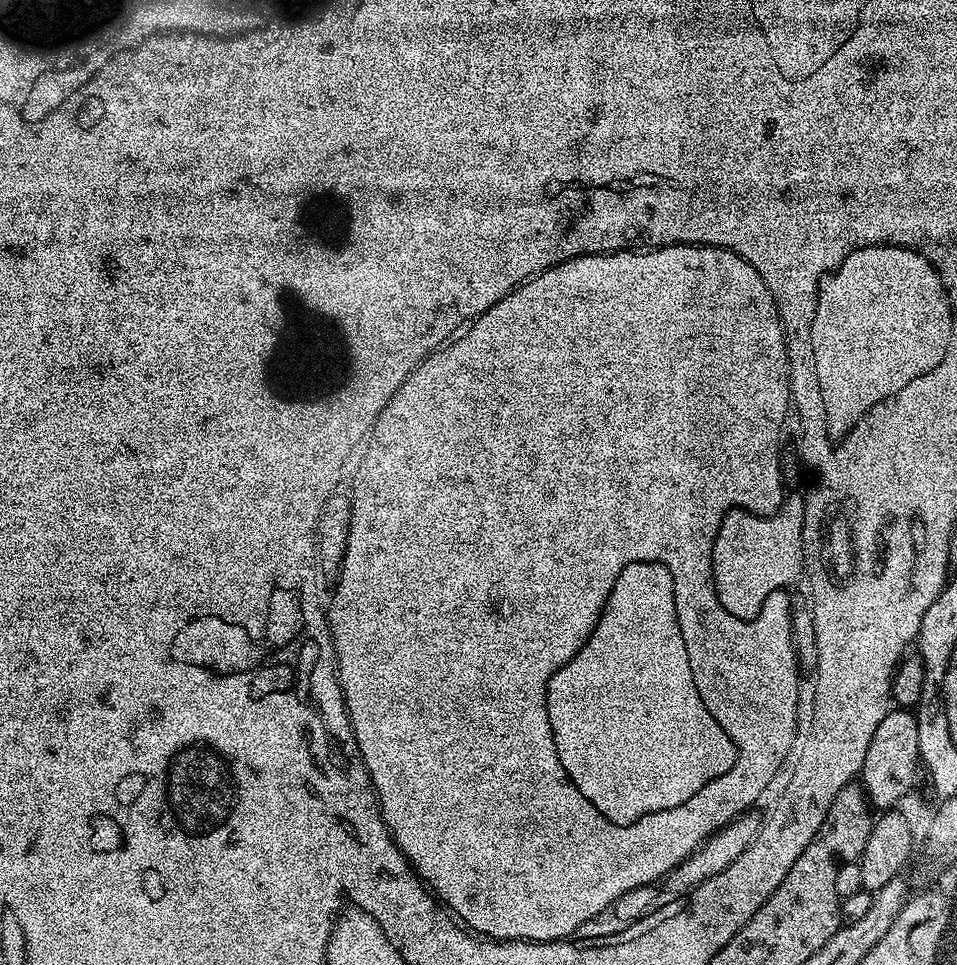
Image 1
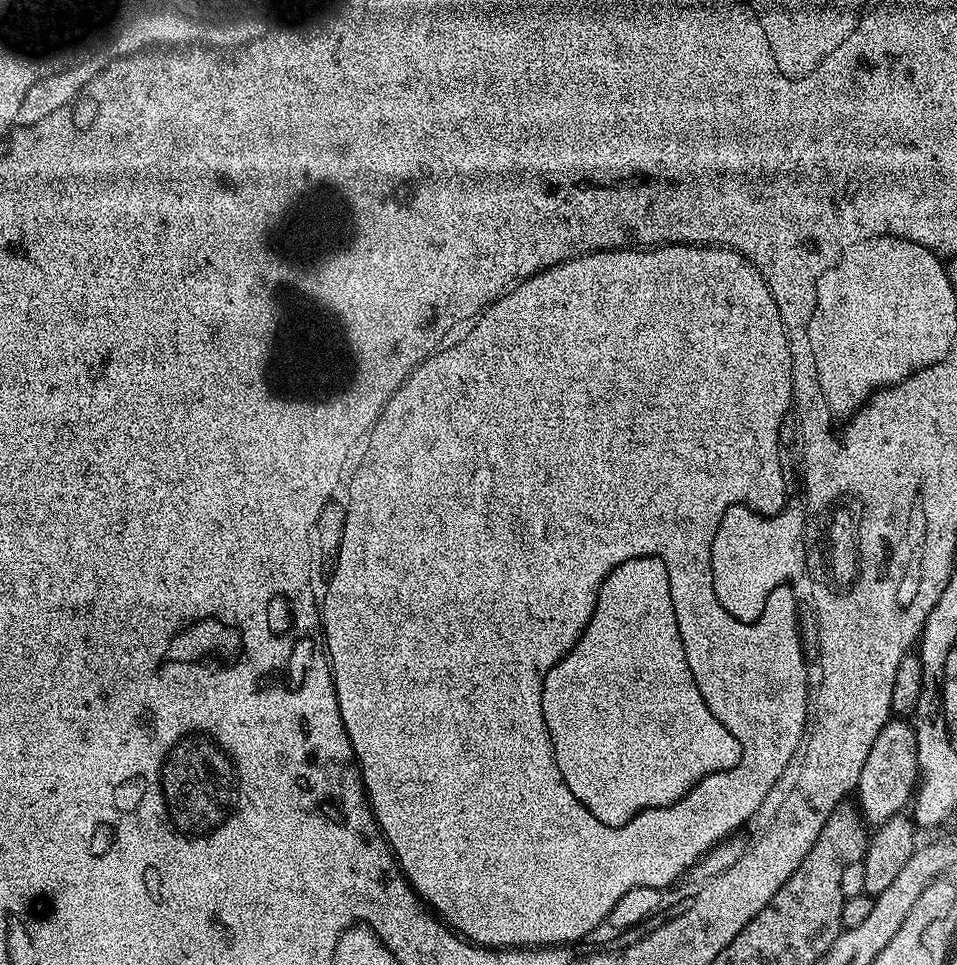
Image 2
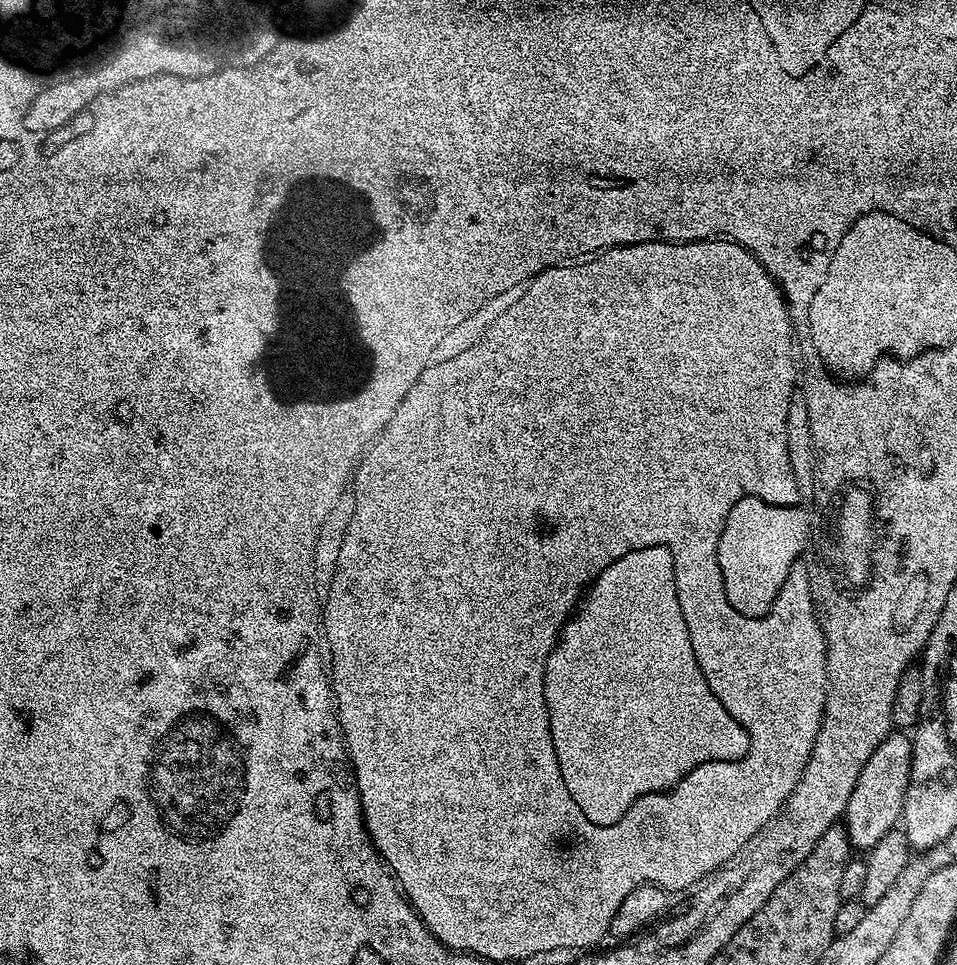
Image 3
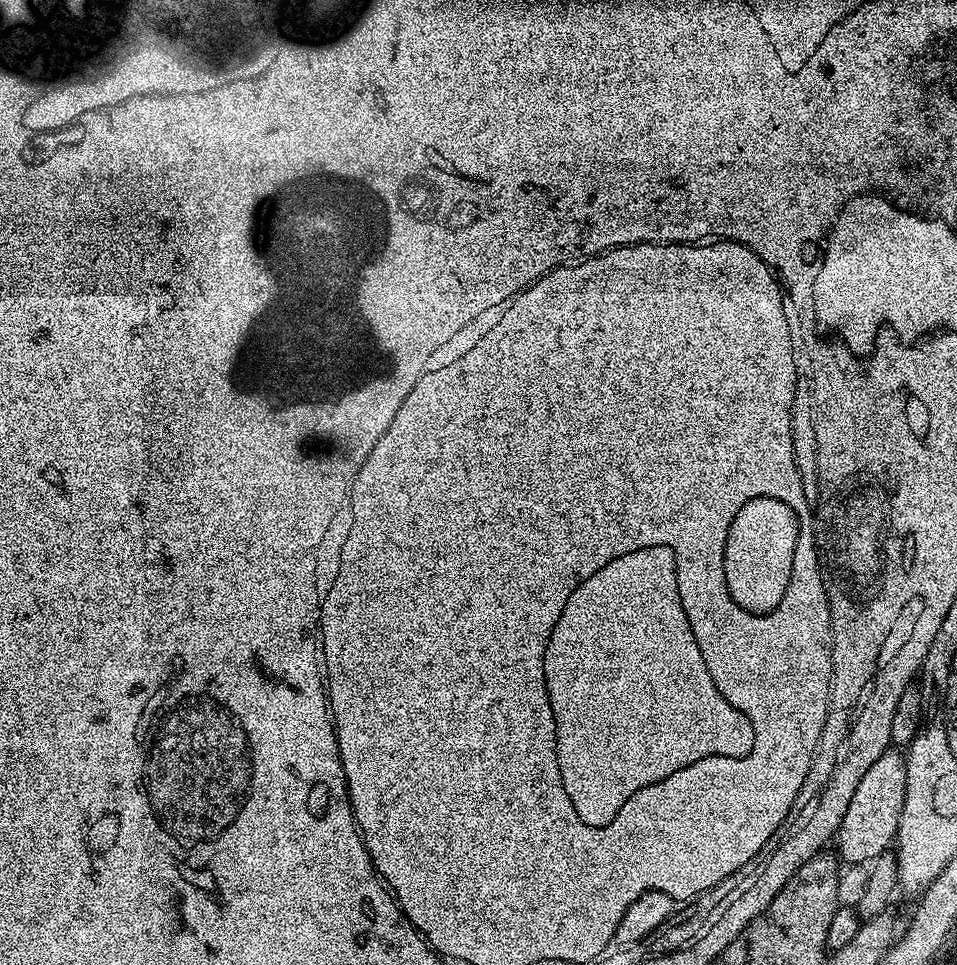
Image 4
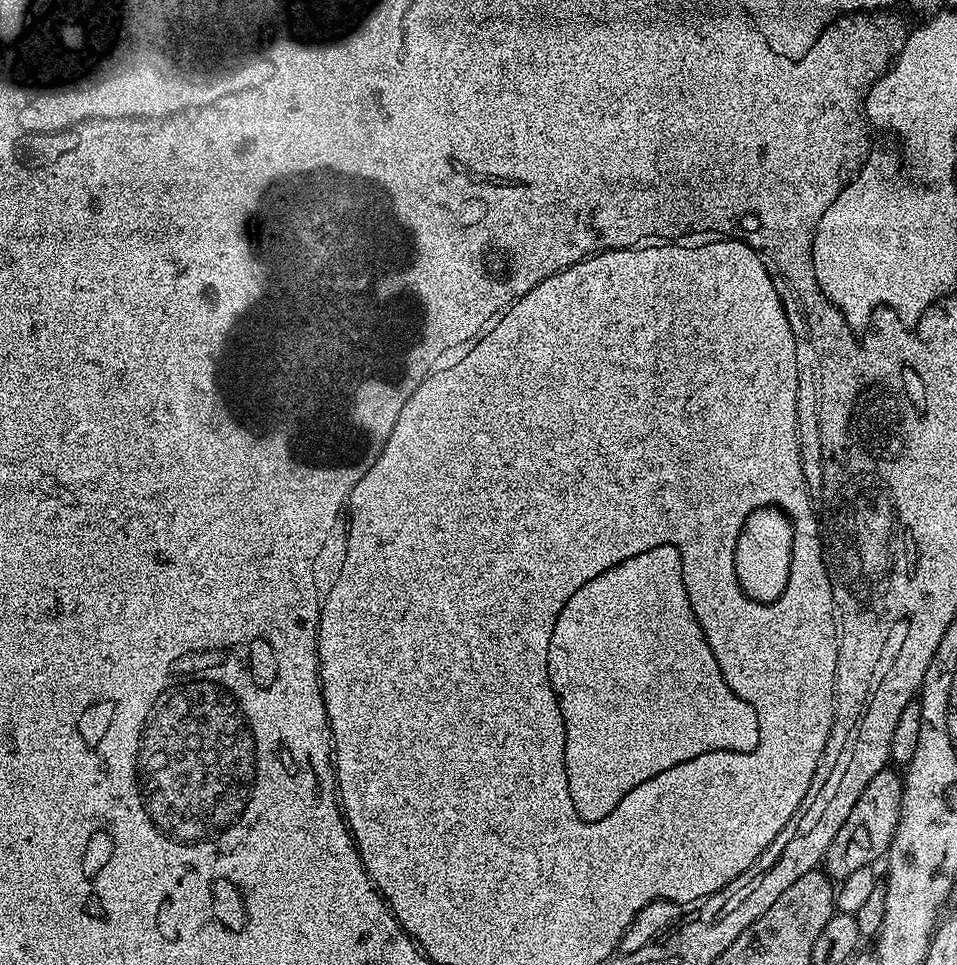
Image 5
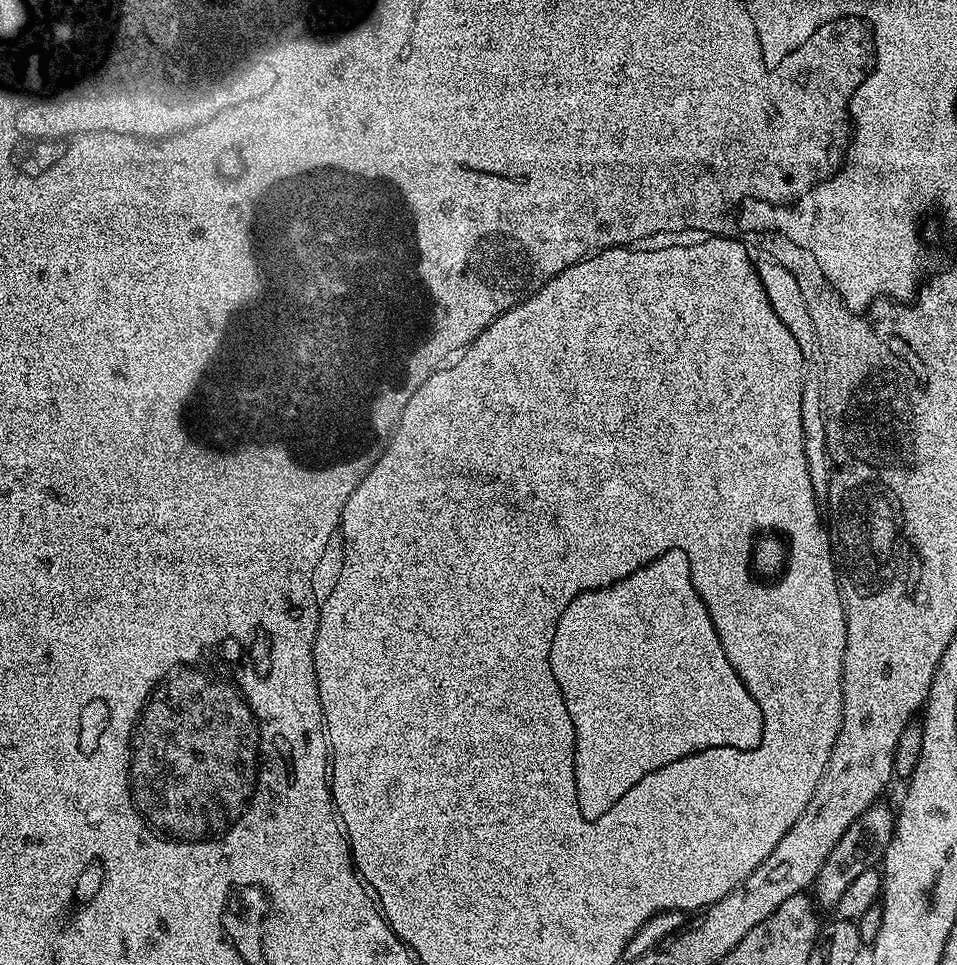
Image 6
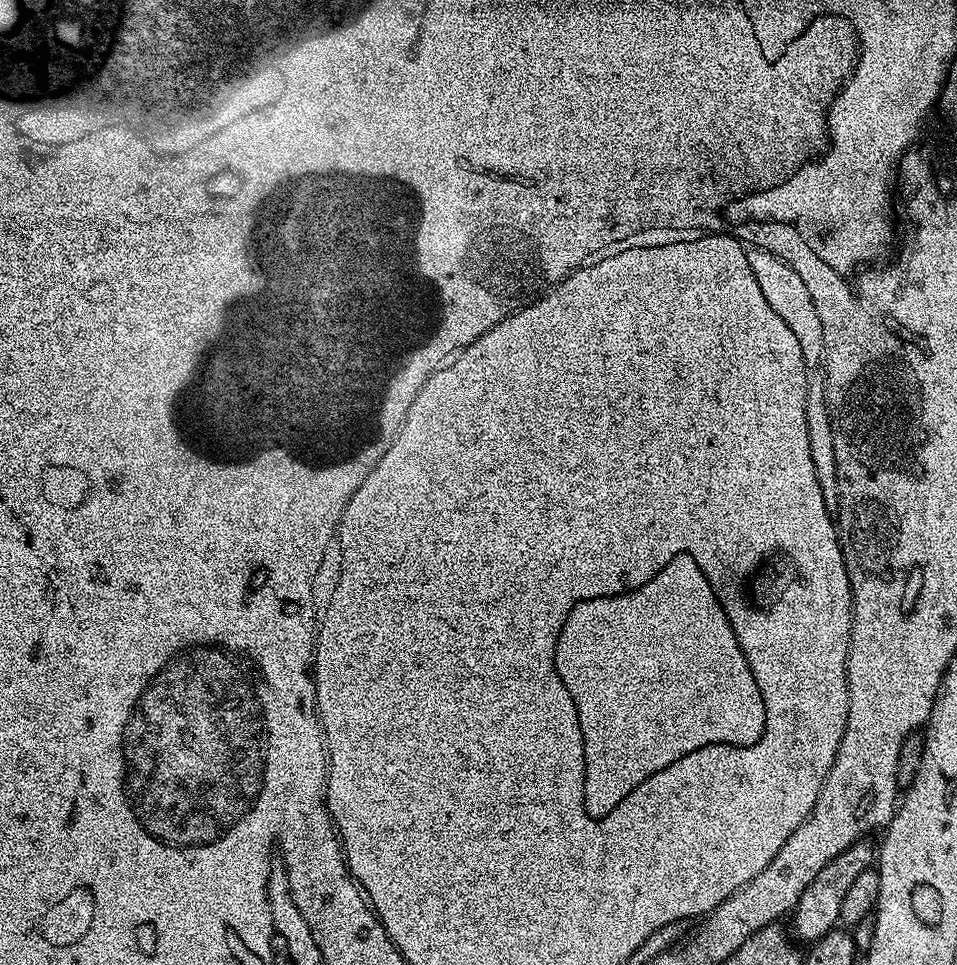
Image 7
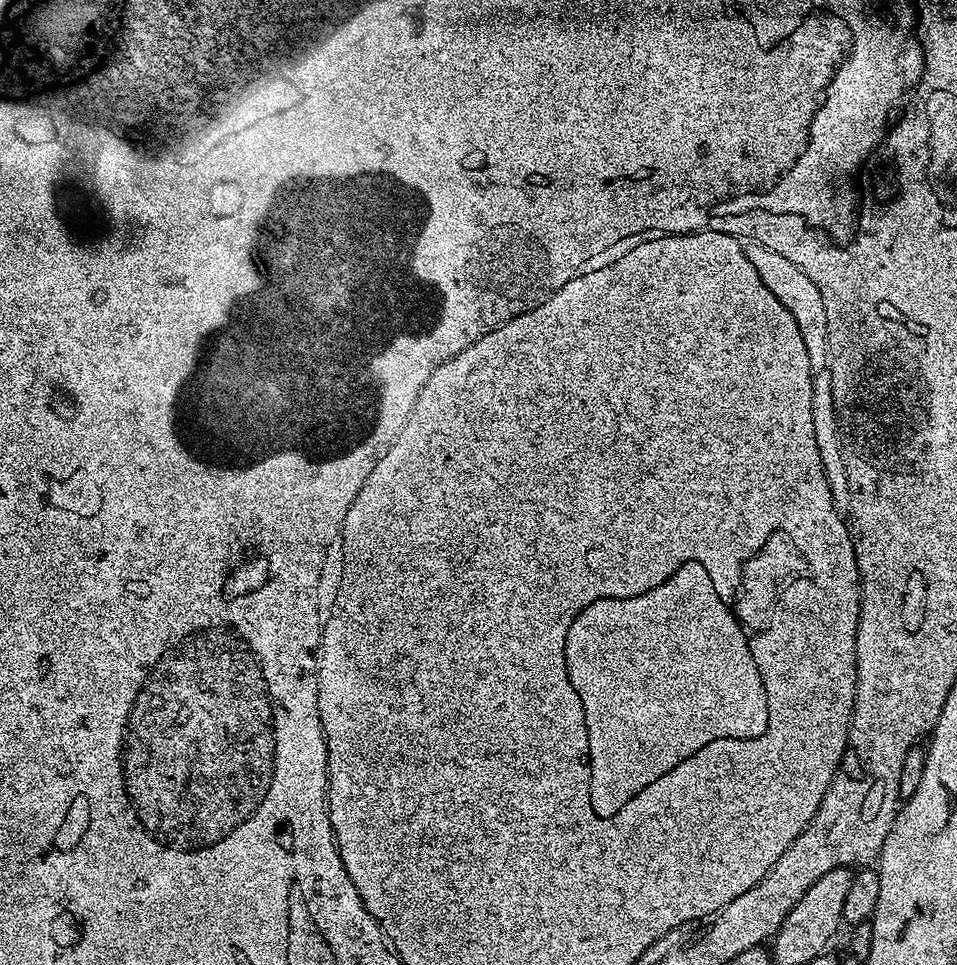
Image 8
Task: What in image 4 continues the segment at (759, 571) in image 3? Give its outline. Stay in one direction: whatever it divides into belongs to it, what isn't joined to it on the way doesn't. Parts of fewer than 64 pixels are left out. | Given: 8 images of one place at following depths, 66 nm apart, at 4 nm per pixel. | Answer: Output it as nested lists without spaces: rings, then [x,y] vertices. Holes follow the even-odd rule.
[[[759,496],[751,499],[742,506],[728,526],[726,538],[726,572],[730,590],[738,603],[752,610],[775,609],[778,601],[785,594],[789,585],[790,571],[793,569],[794,550],[797,549],[797,538],[800,531],[796,526],[799,523],[798,515],[790,510],[784,502],[777,499]],[[778,508],[786,512],[780,516],[778,526]]]

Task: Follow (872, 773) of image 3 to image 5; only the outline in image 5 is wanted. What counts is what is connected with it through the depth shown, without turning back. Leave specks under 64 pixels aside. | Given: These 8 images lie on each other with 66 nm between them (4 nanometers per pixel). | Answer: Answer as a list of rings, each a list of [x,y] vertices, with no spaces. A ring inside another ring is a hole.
[[[885,770],[877,774],[868,783],[862,798],[854,802],[854,810],[842,822],[842,830],[834,834],[834,842],[830,842],[828,852],[822,861],[823,871],[839,882],[850,878],[857,870],[871,868],[877,862],[883,861],[888,855],[888,847],[892,845],[892,839],[896,833],[896,827],[900,821],[900,807],[902,806],[902,794],[904,782],[899,771]]]

